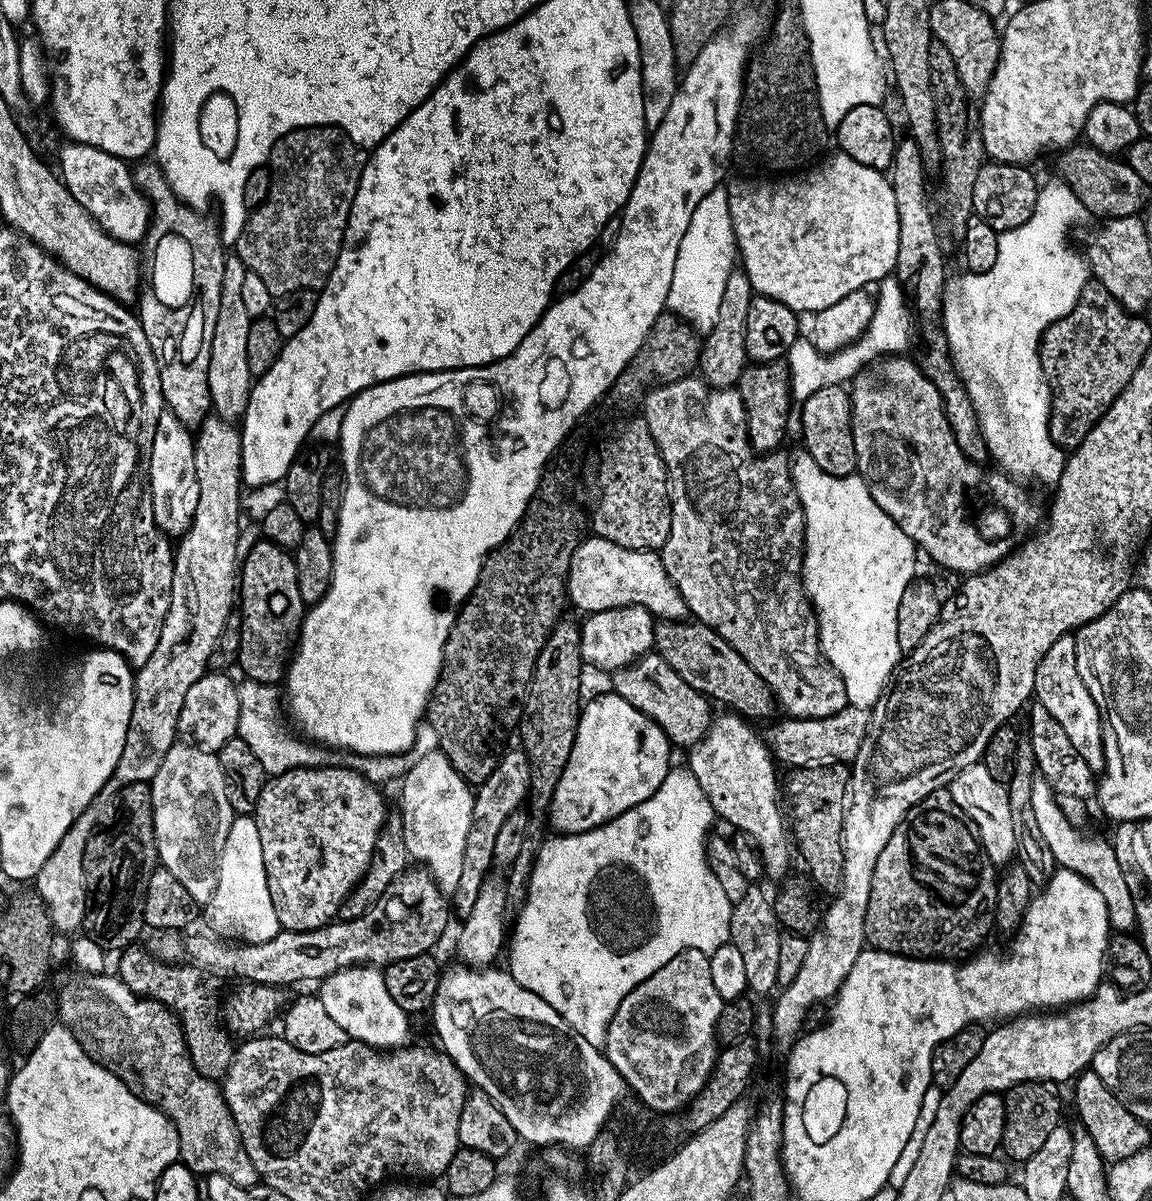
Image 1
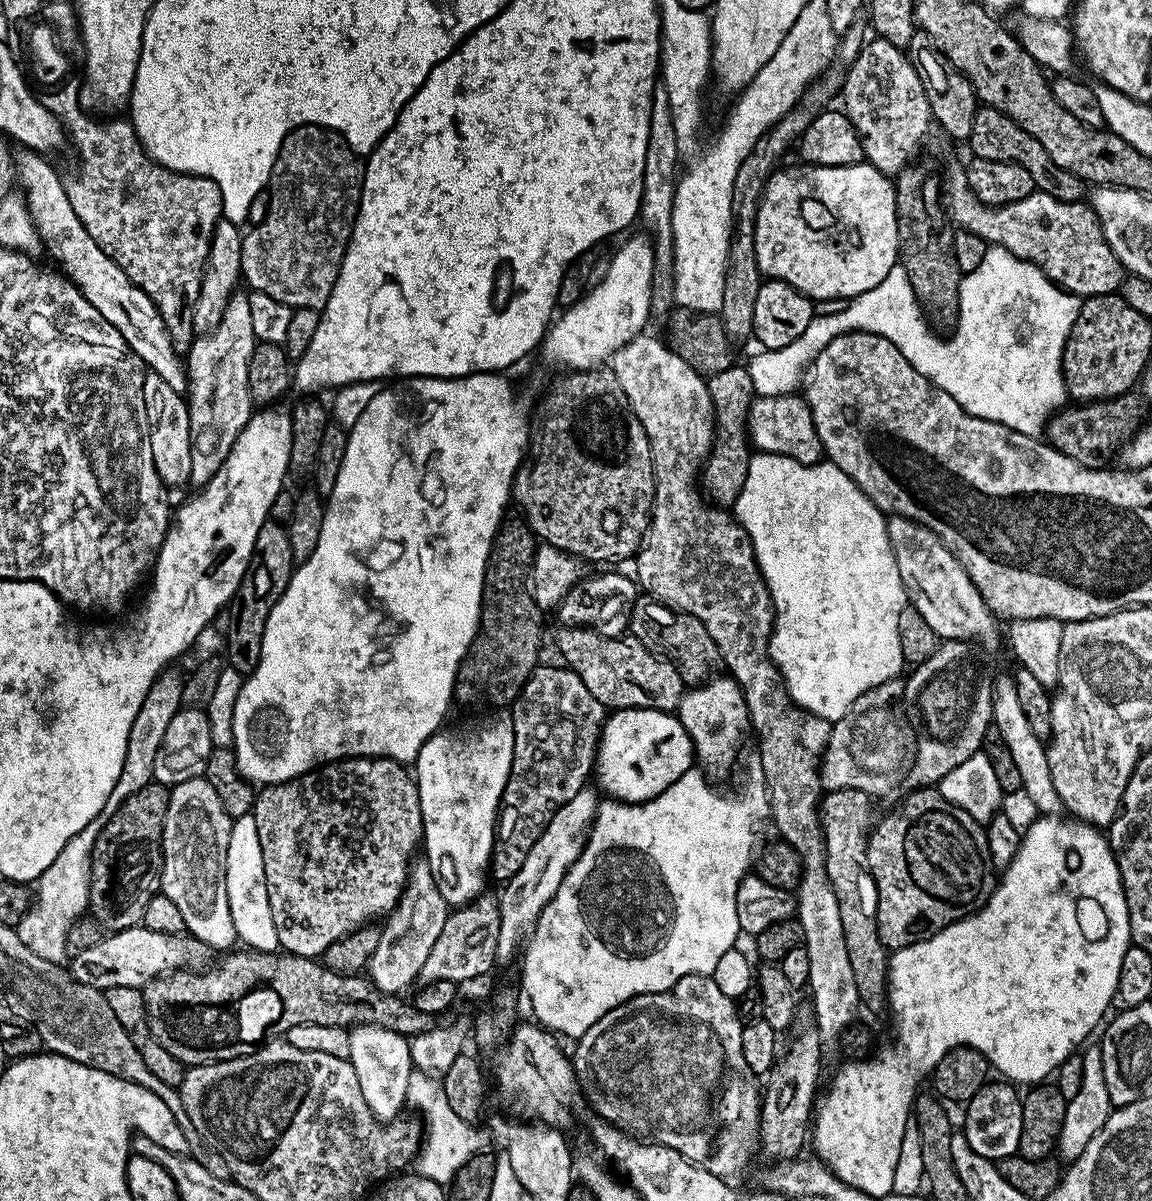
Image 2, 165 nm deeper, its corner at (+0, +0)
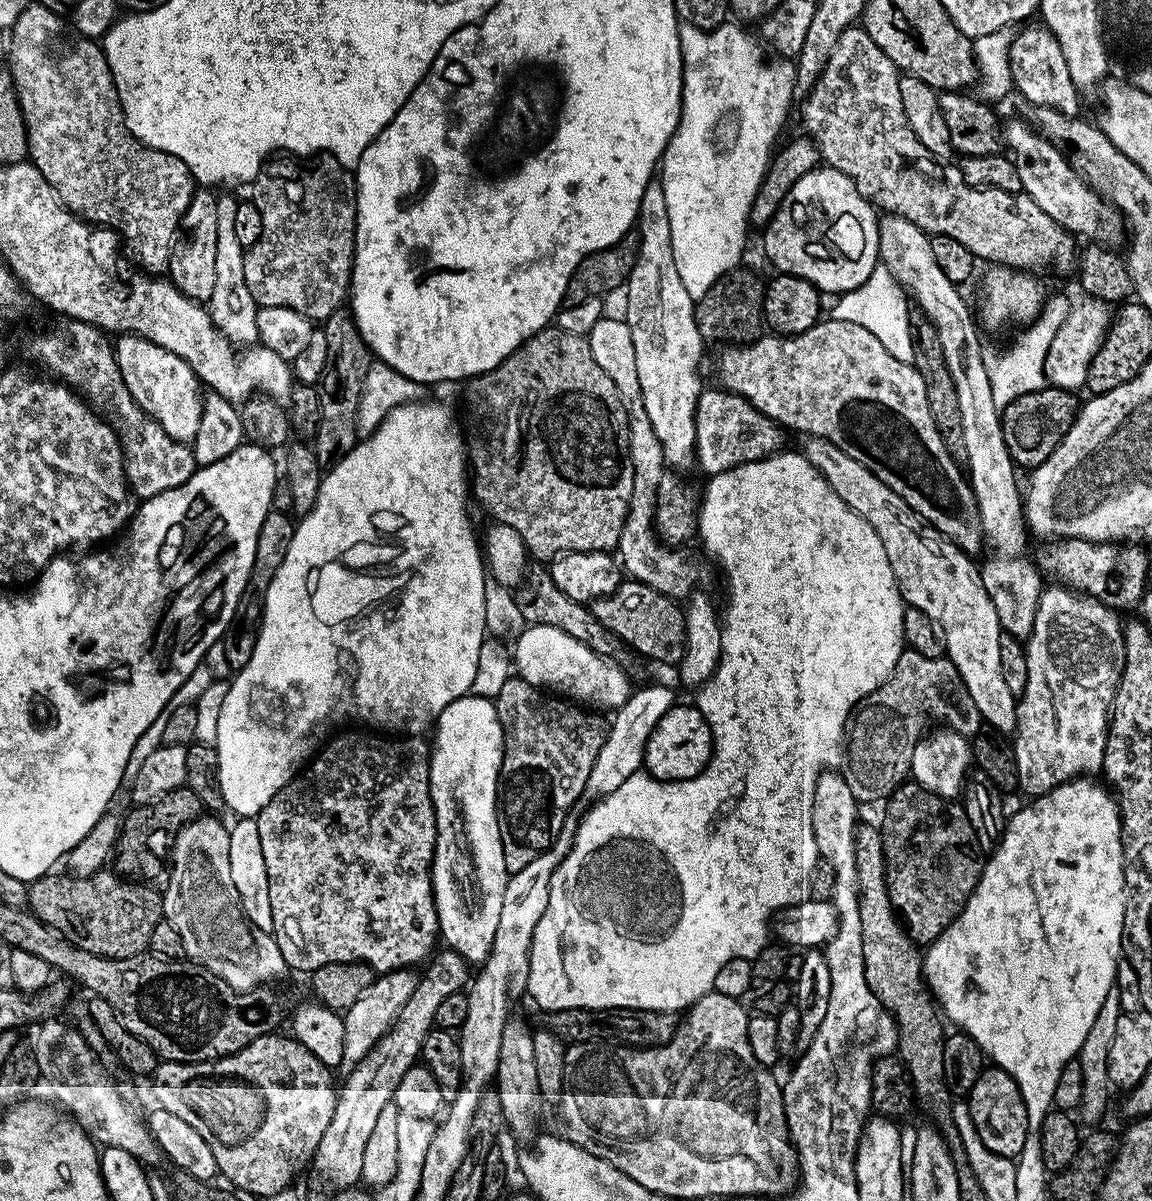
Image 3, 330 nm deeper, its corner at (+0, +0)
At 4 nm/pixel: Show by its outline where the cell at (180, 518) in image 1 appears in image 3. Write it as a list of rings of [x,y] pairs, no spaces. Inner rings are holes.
[[[124,334],[119,339],[120,341],[117,339],[114,344],[116,361],[134,402],[146,414],[150,414],[150,418],[154,418],[158,422],[158,426],[162,426],[162,430],[166,430],[166,434],[170,434],[170,438],[191,445],[193,438],[198,434],[198,422],[202,418],[202,406],[204,405],[202,385],[197,380],[194,370],[190,370],[190,366],[186,362],[182,362],[182,358],[178,358],[178,354],[170,354],[170,350],[166,350],[146,338],[135,334]]]

